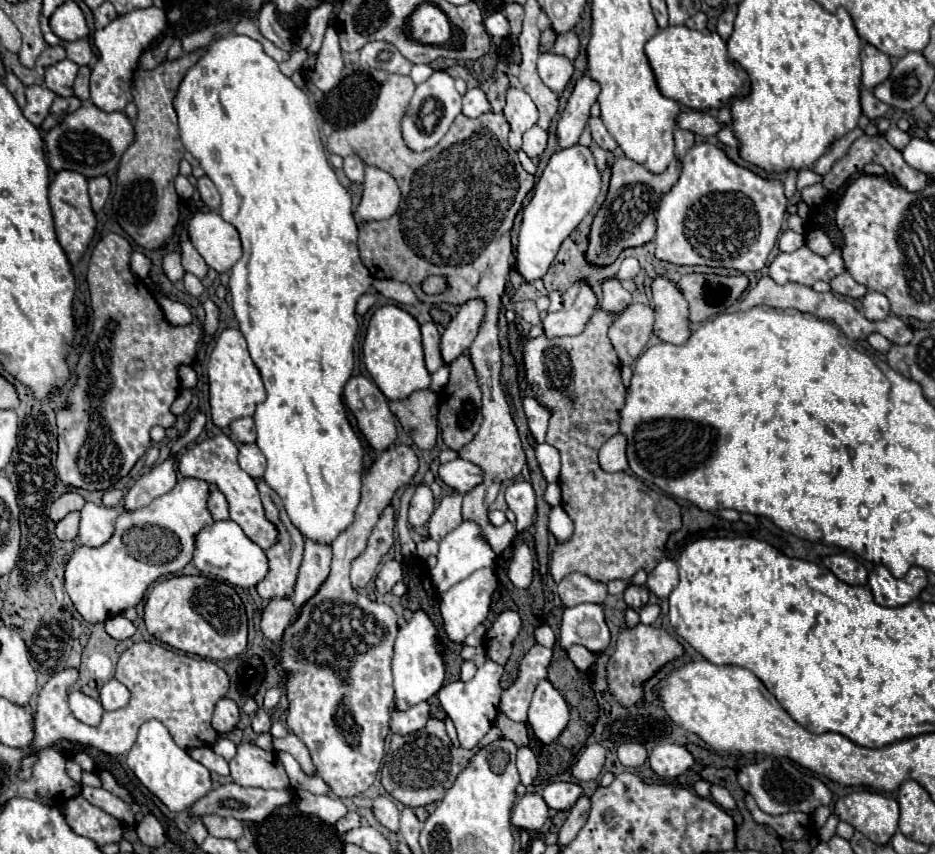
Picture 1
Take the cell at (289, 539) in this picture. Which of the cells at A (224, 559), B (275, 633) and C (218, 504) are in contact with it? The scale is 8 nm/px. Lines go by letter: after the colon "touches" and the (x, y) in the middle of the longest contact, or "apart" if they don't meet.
A: touches (267, 569)
B: touches (279, 597)
C: apart

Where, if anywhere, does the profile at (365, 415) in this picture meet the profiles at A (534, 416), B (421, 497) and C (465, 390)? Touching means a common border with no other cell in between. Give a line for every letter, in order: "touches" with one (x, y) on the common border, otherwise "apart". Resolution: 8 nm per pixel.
A: apart
B: apart
C: apart

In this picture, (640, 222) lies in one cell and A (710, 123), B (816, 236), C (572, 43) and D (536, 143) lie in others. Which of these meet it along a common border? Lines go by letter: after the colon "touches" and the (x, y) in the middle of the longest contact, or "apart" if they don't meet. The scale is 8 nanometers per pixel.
A: touches (687, 130)
B: apart
C: apart
D: apart

